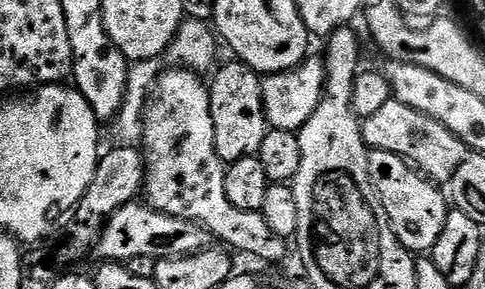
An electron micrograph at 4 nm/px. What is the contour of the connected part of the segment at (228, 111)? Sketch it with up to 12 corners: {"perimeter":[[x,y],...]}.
{"perimeter":[[224,64],[208,83],[216,153],[257,156],[268,130],[259,72]]}

